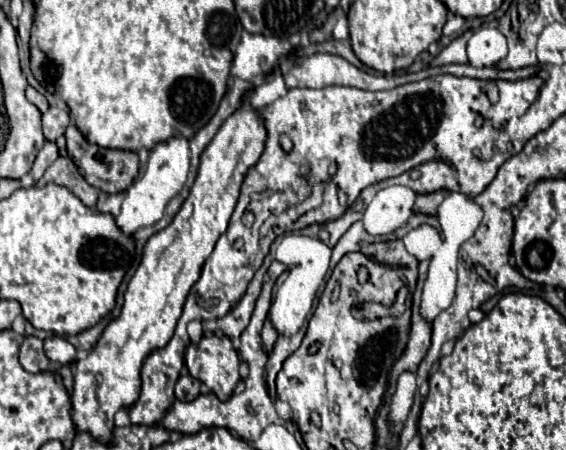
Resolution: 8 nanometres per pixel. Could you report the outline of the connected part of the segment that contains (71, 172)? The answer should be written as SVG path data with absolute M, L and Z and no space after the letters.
M58 158L54 164L48 166L48 170L44 172L44 176L38 180L38 186L46 186L46 184L60 184L64 188L68 188L76 198L82 200L82 204L86 206L94 206L98 200L98 190L92 188L78 172L78 168L74 166L74 162L70 158Z

